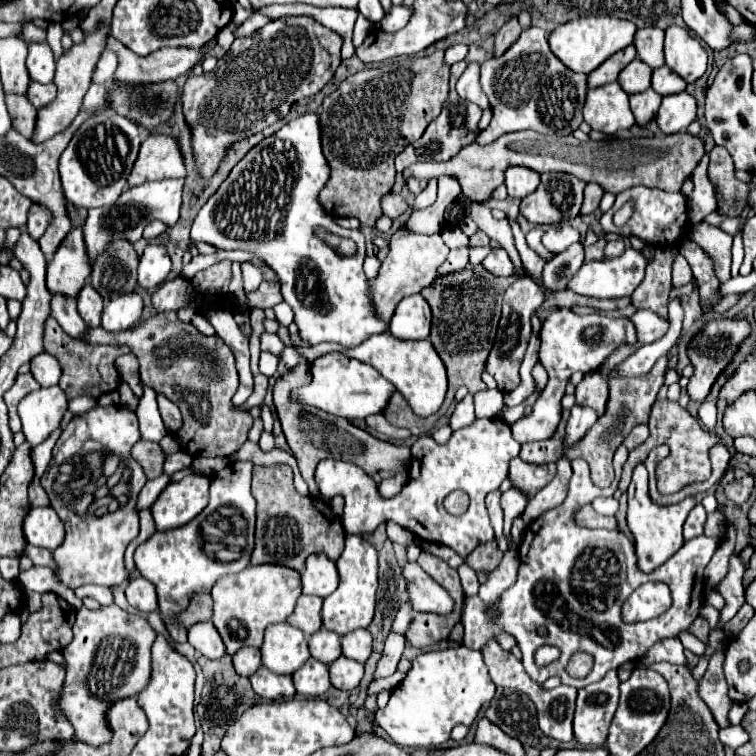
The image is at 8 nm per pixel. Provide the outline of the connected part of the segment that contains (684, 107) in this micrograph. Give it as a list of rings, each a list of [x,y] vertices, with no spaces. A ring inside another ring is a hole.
[[[687,92],[665,96],[661,102],[661,108],[657,110],[655,122],[661,132],[673,134],[683,132],[687,126],[697,118],[697,104],[695,98]]]

